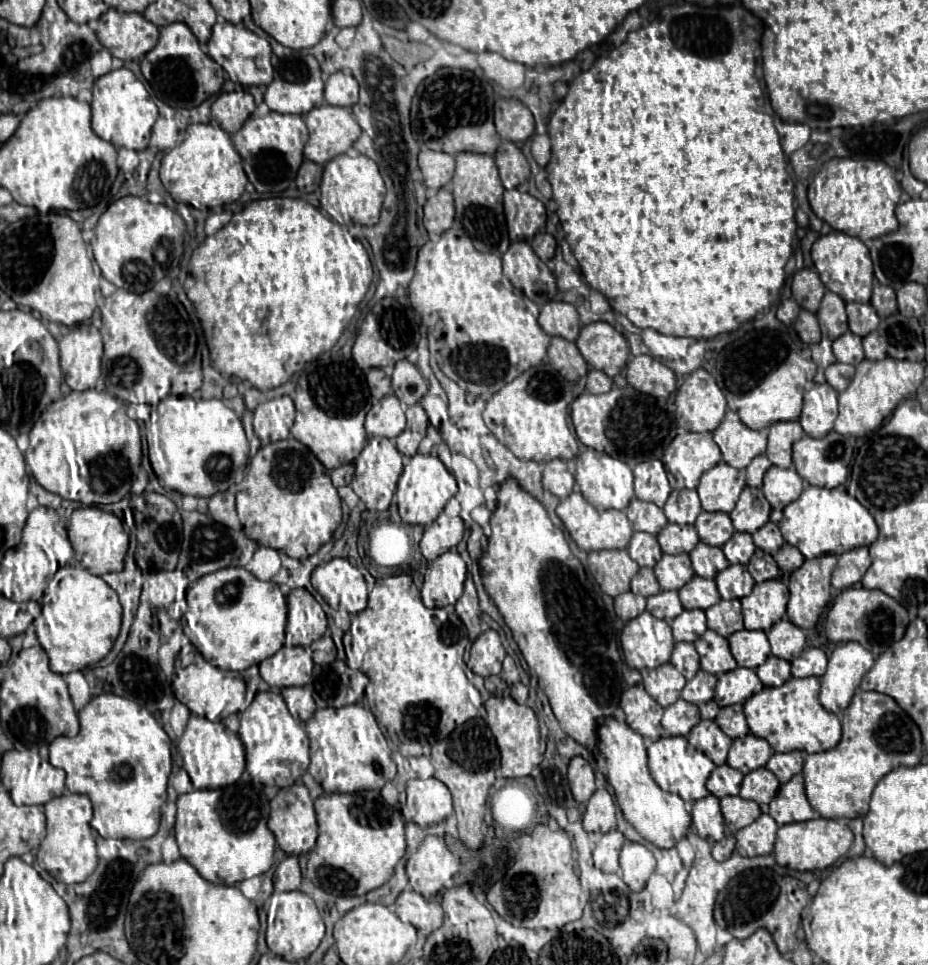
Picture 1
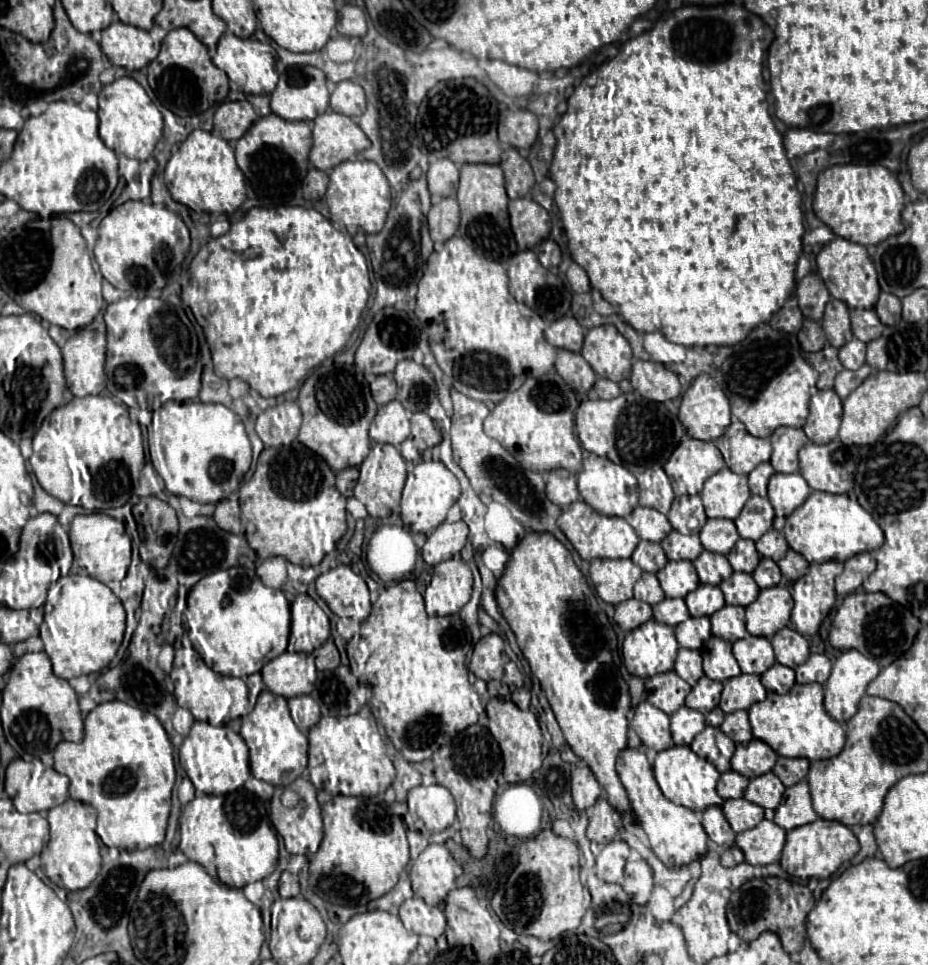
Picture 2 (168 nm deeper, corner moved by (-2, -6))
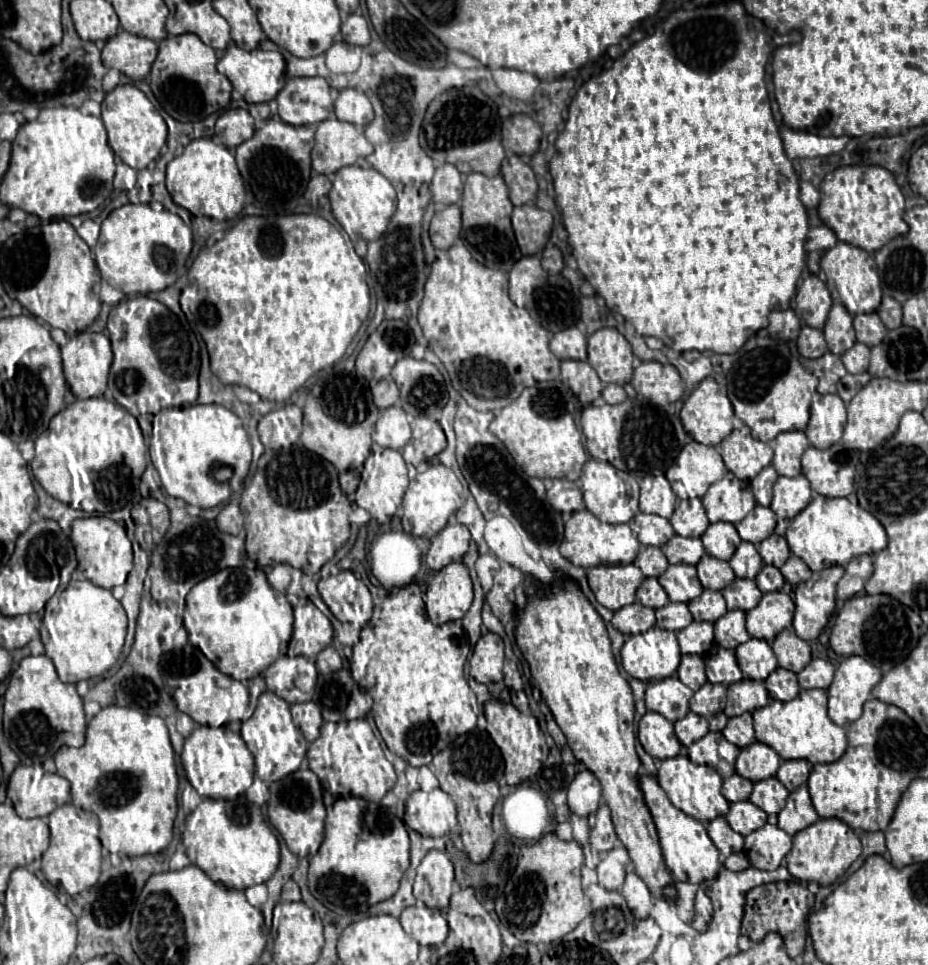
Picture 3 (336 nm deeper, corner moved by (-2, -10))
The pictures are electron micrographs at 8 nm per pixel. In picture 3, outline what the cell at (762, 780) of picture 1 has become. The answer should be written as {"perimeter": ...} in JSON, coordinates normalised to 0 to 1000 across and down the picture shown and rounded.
{"perimeter":[[[827,806],[827,808],[814,810],[814,817],[807,829],[820,839],[824,839],[827,844],[833,844],[833,841],[844,839],[848,825],[850,825],[848,817],[837,806]]]}

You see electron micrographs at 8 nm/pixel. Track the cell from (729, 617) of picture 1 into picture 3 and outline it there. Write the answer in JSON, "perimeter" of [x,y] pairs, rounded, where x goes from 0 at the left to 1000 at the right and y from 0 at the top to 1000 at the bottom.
{"perimeter":[[[788,632],[770,645],[770,663],[779,672],[794,672],[805,665],[809,659],[803,651],[803,634]]]}

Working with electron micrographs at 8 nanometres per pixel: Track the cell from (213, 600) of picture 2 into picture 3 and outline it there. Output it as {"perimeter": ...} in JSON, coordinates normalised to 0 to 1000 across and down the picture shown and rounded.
{"perimeter":[[[242,589],[212,603],[200,618],[199,633],[198,642],[210,642],[225,661],[225,676],[219,678],[240,698],[260,707],[283,698],[292,686],[307,680],[316,655],[314,626],[290,607],[279,589]]]}

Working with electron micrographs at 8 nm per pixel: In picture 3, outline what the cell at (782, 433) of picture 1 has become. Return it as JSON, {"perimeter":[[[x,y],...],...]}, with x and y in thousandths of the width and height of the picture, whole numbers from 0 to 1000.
{"perimeter":[[[844,448],[829,458],[835,466],[833,483],[842,493],[861,493],[863,491],[863,470],[872,462],[872,456],[865,448]]]}

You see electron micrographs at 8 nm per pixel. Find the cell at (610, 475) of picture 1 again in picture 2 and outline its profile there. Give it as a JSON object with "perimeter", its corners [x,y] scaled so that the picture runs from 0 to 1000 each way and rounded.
{"perimeter":[[[635,470],[628,477],[628,487],[626,487],[624,497],[622,497],[622,504],[624,504],[624,510],[626,510],[628,518],[641,531],[645,531],[648,535],[656,535],[656,537],[661,537],[661,535],[663,537],[673,537],[673,541],[676,541],[676,535],[680,533],[680,528],[684,524],[691,524],[689,522],[688,501],[685,494],[676,485],[671,485],[667,481],[661,481],[656,475],[648,475],[648,473],[641,473],[641,470]]]}

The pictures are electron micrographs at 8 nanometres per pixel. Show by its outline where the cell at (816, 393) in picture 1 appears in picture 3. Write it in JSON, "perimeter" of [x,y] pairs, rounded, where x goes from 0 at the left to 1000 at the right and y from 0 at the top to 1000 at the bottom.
{"perimeter":[[[889,408],[874,419],[874,435],[870,439],[870,454],[878,464],[891,464],[906,456],[913,433],[911,417],[902,408]]]}

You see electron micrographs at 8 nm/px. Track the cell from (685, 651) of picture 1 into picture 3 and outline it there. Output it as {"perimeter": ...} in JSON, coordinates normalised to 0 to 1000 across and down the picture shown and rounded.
{"perimeter":[[[736,680],[730,692],[730,703],[745,715],[753,715],[760,707],[760,686],[755,680]]]}

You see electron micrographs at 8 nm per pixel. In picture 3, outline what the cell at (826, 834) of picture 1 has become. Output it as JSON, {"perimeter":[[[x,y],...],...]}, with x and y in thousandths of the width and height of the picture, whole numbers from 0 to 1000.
{"perimeter":[[[885,848],[855,866],[855,879],[848,885],[848,899],[863,914],[876,912],[885,918],[895,918],[926,889],[926,885],[928,873],[917,856],[904,848]]]}

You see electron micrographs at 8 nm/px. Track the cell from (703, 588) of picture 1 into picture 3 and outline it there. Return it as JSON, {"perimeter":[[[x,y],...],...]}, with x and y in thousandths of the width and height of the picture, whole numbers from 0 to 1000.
{"perimeter":[[[760,611],[753,620],[742,624],[742,632],[747,636],[749,645],[770,645],[775,642],[783,630],[781,630],[781,622],[777,613],[768,613],[768,611]]]}

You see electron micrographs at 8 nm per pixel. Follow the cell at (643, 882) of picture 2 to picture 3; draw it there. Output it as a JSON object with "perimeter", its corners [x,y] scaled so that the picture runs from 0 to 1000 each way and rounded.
{"perimeter":[[[684,904],[676,906],[673,916],[669,920],[669,926],[676,933],[676,939],[680,941],[684,951],[697,951],[699,949],[699,945],[704,941],[704,931],[699,926],[697,916]]]}

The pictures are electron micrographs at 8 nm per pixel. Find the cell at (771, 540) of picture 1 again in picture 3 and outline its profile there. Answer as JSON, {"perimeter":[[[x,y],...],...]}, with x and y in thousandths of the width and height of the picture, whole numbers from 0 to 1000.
{"perimeter":[[[831,553],[829,558],[824,558],[816,570],[818,570],[824,584],[831,584],[837,589],[842,589],[844,582],[852,576],[848,560],[844,555],[837,555],[837,553]]]}

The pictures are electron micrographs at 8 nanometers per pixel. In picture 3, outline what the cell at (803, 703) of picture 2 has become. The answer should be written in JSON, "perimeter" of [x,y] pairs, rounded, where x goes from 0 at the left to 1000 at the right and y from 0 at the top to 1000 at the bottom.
{"perimeter":[[[863,715],[861,721],[850,727],[833,725],[827,732],[814,736],[811,746],[814,746],[814,765],[831,773],[844,788],[867,785],[876,792],[900,790],[908,783],[913,775],[911,756],[891,742],[889,715]]]}

